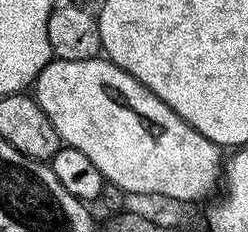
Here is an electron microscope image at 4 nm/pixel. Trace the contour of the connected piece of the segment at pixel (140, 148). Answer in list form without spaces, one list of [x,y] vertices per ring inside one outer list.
[[[97,56],[86,60],[56,58],[49,62],[34,83],[36,103],[50,116],[50,124],[58,132],[61,143],[78,148],[90,156],[94,168],[102,172],[105,182],[113,182],[129,195],[161,194],[176,202],[194,202],[212,190],[216,178],[222,174],[221,147],[198,132],[186,120],[179,118],[161,98],[146,89],[134,76],[107,57]]]

